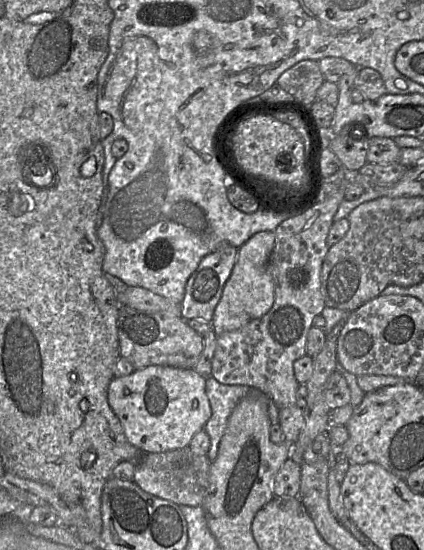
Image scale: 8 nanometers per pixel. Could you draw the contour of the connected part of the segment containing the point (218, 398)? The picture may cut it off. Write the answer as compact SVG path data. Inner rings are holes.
M213 377L206 380L205 391L211 406L211 417L205 424L204 430L210 437L211 445L208 458L214 461L223 437L228 420L237 404L247 395L252 388L247 385L227 385L218 382Z

